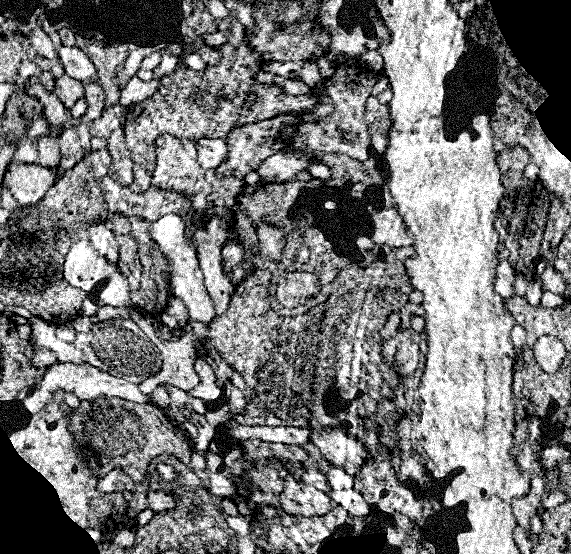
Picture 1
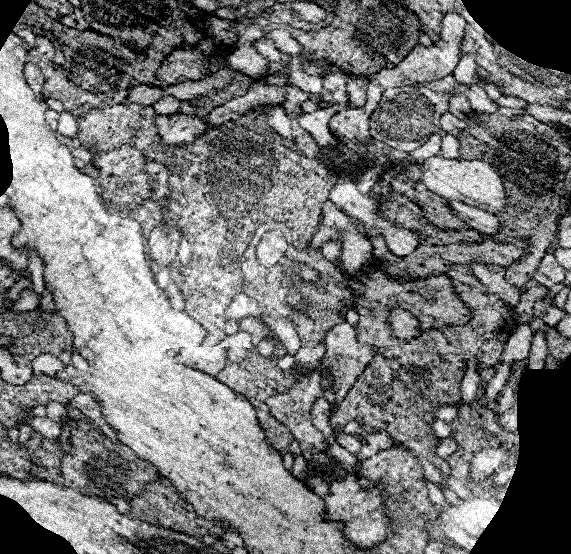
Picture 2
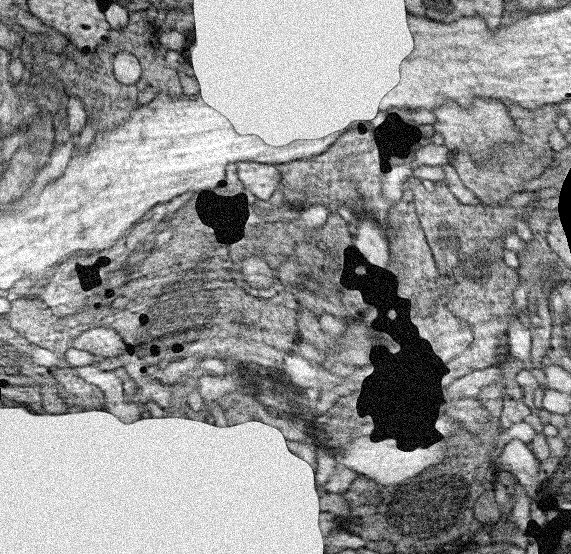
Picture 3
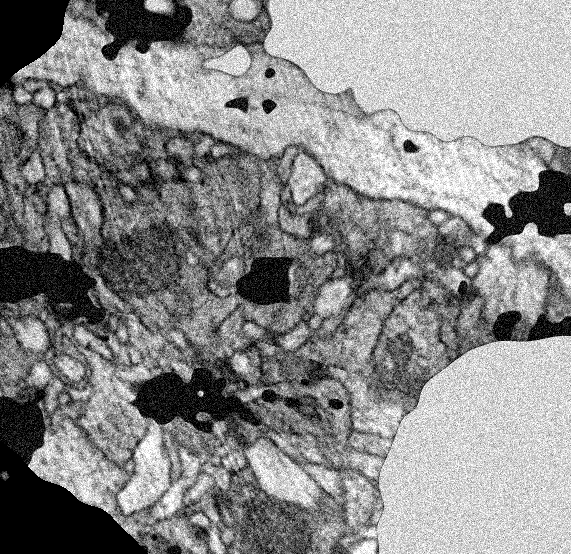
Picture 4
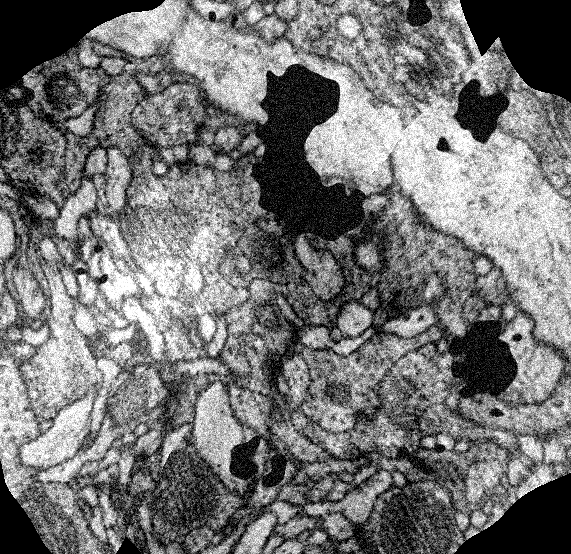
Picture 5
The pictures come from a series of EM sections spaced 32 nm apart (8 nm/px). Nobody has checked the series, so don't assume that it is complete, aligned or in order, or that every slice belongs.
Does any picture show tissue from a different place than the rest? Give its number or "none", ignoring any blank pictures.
none

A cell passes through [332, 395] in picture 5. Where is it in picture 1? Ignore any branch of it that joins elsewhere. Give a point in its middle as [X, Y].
[211, 191]

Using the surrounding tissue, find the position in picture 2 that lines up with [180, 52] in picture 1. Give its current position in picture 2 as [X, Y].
[462, 415]

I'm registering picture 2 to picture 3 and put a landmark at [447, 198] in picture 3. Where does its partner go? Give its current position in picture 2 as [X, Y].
[368, 426]

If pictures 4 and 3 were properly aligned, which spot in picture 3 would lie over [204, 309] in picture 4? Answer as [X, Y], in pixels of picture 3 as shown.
[267, 316]

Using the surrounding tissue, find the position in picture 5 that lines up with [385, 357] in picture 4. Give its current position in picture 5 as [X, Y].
[389, 390]

